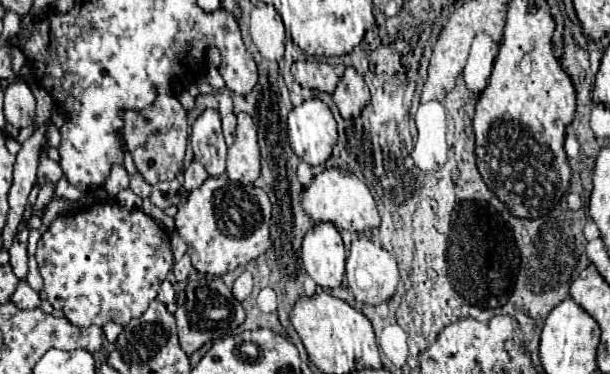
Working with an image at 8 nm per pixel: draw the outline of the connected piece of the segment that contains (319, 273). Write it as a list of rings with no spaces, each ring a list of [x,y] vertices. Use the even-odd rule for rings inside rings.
[[[332,222],[314,224],[302,240],[302,262],[308,276],[320,288],[334,288],[344,282],[344,246]]]

